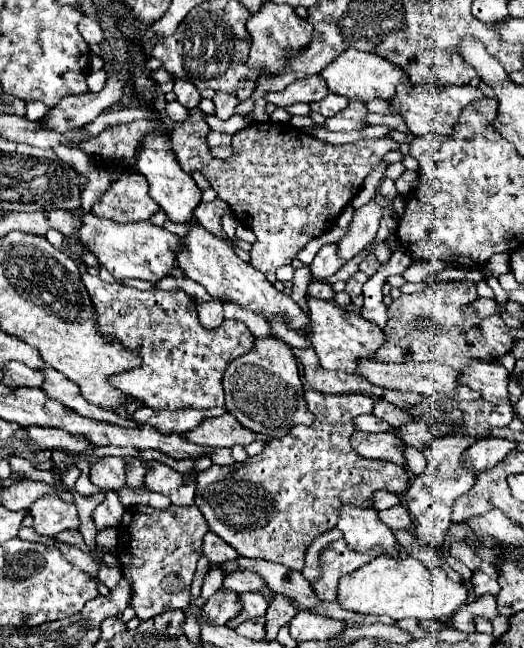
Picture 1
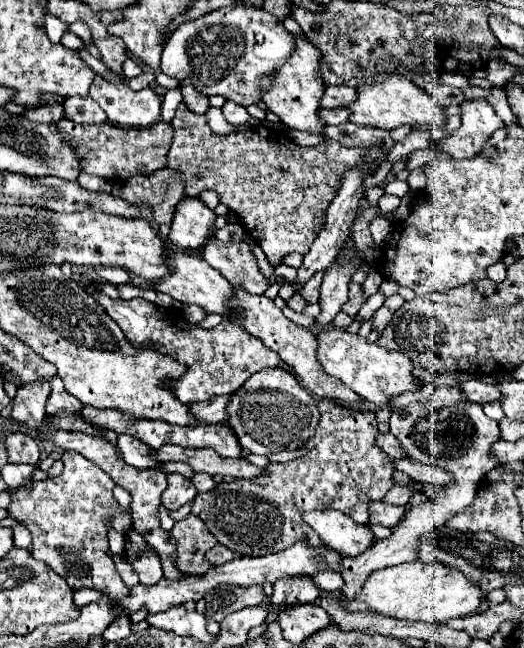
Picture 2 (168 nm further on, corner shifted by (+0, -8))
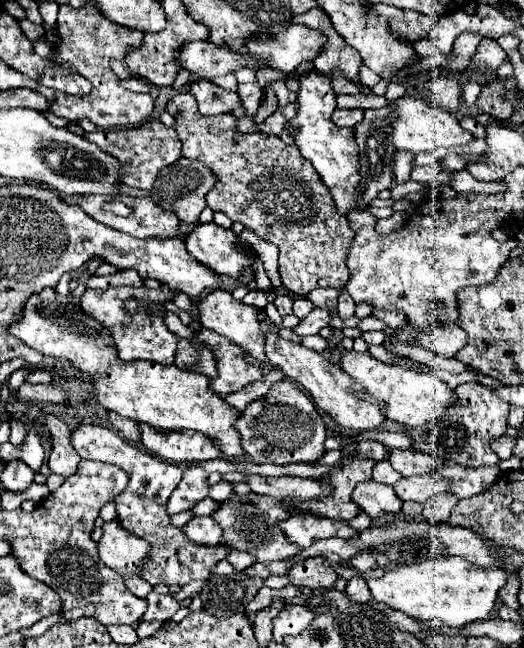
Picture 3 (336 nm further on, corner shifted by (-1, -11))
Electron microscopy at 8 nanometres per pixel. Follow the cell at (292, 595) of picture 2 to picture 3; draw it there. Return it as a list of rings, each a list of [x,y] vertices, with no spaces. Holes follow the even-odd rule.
[[[307,560],[305,564],[295,564],[289,568],[287,578],[295,588],[311,590],[327,590],[337,582],[337,574],[323,560]]]

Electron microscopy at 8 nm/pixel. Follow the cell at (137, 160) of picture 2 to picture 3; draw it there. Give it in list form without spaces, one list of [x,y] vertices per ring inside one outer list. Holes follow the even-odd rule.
[[[151,120],[141,128],[133,130],[109,130],[109,132],[95,130],[91,134],[85,134],[85,138],[121,162],[119,180],[123,184],[141,190],[149,190],[157,178],[157,172],[173,164],[177,158],[181,158],[181,140],[175,128],[167,128],[161,120]]]

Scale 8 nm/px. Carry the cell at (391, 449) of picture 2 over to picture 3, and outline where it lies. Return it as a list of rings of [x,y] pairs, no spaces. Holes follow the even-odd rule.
[[[393,448],[387,456],[387,460],[391,462],[391,466],[401,472],[403,476],[421,476],[421,474],[429,474],[433,472],[439,464],[435,460],[431,460],[427,454],[421,452],[411,452],[411,450],[399,450]]]

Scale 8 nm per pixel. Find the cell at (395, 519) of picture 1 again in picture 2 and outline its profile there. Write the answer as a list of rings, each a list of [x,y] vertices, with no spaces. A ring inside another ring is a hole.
[[[374,501],[370,507],[370,521],[374,525],[384,525],[384,527],[396,527],[400,523],[400,513],[406,511],[406,507],[400,505],[388,505],[384,501]]]

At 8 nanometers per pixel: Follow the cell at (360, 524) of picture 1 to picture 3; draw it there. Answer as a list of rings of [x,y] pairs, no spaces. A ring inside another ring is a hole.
[[[295,514],[287,520],[283,520],[279,526],[287,534],[287,538],[291,542],[299,544],[301,548],[307,548],[317,538],[351,540],[351,538],[359,536],[359,532],[355,528],[351,528],[347,522],[319,518],[319,516],[311,516],[311,514]]]

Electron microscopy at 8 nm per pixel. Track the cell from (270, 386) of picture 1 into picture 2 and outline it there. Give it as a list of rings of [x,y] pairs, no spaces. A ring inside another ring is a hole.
[[[262,369],[254,373],[228,403],[228,425],[234,429],[242,449],[254,455],[272,455],[284,449],[300,449],[318,427],[316,399],[288,371]]]

